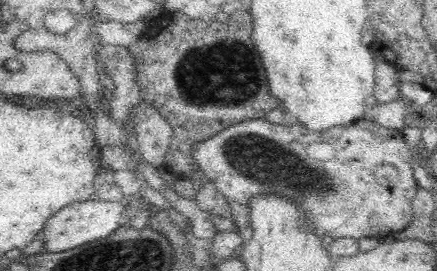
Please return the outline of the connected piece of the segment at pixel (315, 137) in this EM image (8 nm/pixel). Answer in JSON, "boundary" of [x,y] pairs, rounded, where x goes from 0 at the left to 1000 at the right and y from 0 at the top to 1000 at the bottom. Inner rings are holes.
{"boundary":[[[838,432],[819,454],[760,469],[751,483],[707,483],[691,454],[645,461],[616,454],[609,435],[563,439],[503,483],[503,494],[481,513],[446,528],[437,568],[465,646],[474,649],[519,734],[568,760],[584,720],[636,716],[636,727],[664,734],[682,760],[696,764],[691,775],[705,812],[696,834],[714,841],[719,863],[735,878],[755,867],[767,886],[801,871],[819,886],[826,875],[888,871],[904,852],[924,852],[943,815],[943,745],[959,686],[947,657],[943,568],[922,483],[886,476]],[[723,528],[737,528],[737,565],[764,565],[757,587],[732,594],[723,579],[709,579],[705,550],[714,535],[723,542]],[[879,601],[895,601],[911,627],[913,657],[899,686],[865,679],[856,664],[856,624]]]}

